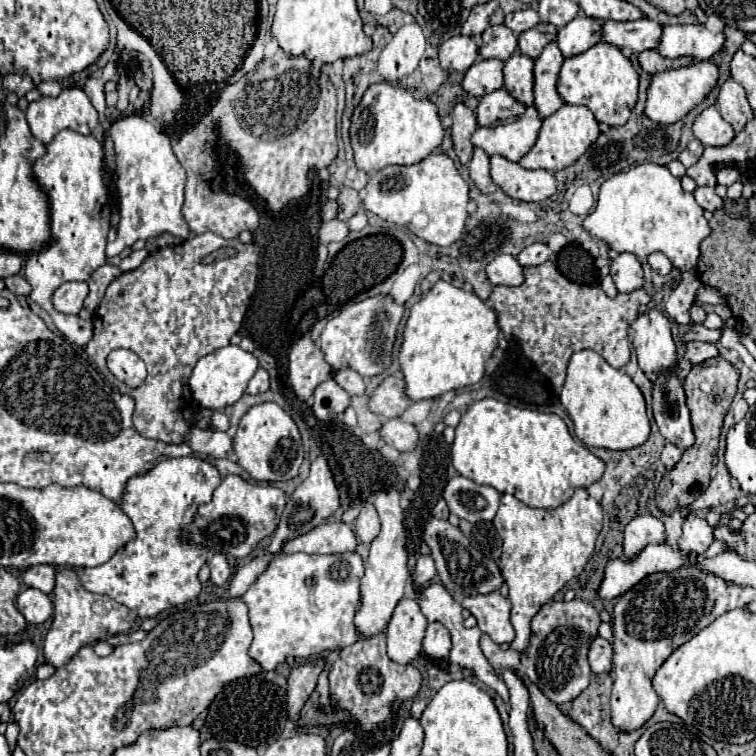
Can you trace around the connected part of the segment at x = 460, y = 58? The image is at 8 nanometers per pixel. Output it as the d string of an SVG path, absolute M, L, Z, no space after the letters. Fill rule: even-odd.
M452 36L440 46L440 66L448 72L466 72L478 60L478 42L472 36Z

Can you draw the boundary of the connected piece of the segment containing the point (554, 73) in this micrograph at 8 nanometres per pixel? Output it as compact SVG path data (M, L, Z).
M550 42L544 52L536 58L536 66L534 66L534 106L538 108L542 118L552 116L558 108L564 106L564 100L560 98L558 90L556 90L556 82L558 82L558 72L560 66L564 62L564 56L558 48L556 42Z

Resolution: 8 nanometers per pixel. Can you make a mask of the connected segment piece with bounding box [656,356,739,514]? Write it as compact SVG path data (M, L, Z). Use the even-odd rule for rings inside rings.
M722 356L696 364L688 372L688 376L684 380L684 390L686 390L686 404L692 414L692 428L696 434L696 444L690 446L682 454L682 460L662 478L662 482L656 490L656 504L664 514L672 514L676 508L692 504L708 488L710 470L712 470L712 462L714 462L720 432L722 432L722 422L730 408L732 398L736 395L738 379L738 370L730 362L726 362Z

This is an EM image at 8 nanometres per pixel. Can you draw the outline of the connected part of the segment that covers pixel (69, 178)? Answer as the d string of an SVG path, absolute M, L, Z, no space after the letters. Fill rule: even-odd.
M62 130L58 136L54 136L54 140L48 144L48 152L34 164L32 168L34 178L38 180L38 184L44 188L44 192L50 198L50 222L52 222L52 236L54 236L54 244L46 246L38 252L32 252L32 256L26 262L24 268L24 278L30 282L32 286L32 294L30 298L42 306L52 320L62 332L62 336L78 346L86 346L88 340L93 336L92 321L83 320L78 315L66 315L54 310L52 306L52 294L54 290L70 280L88 280L90 274L106 264L106 236L110 230L110 206L108 206L108 188L104 184L104 152L102 152L102 144L92 136L92 134L80 134L74 130Z

